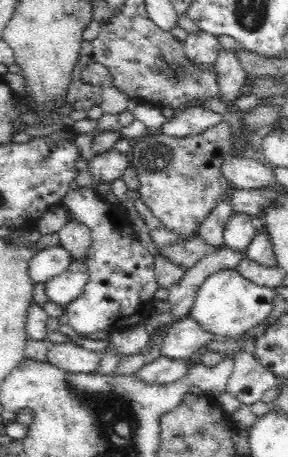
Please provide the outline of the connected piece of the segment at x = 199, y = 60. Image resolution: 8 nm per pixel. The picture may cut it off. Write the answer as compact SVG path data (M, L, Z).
M207 31L188 33L183 41L186 57L196 65L214 65L222 47L218 38Z

